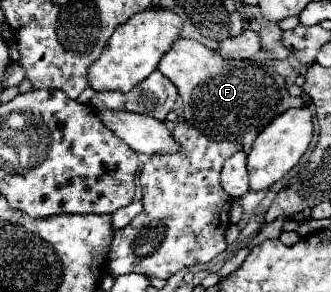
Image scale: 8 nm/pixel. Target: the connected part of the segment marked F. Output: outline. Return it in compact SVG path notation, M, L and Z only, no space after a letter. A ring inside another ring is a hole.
M178 37L170 51L160 59L158 71L176 85L180 97L184 99L182 117L186 121L210 139L240 141L246 153L258 133L272 119L286 109L304 107L302 97L288 95L284 79L270 65L222 59L216 51L194 39Z

